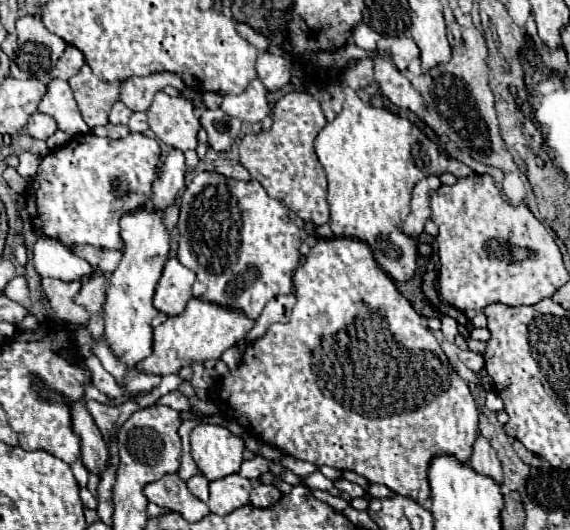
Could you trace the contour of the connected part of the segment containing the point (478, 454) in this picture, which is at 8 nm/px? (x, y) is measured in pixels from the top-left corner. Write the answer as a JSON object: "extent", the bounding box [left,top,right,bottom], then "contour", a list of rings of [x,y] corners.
{"extent":[470,433,502,483],"contour":[[[478,433],[474,445],[472,445],[472,457],[470,457],[470,465],[484,475],[490,475],[496,483],[502,481],[502,469],[500,469],[500,461],[496,457],[496,451],[490,447],[488,439]]]}

